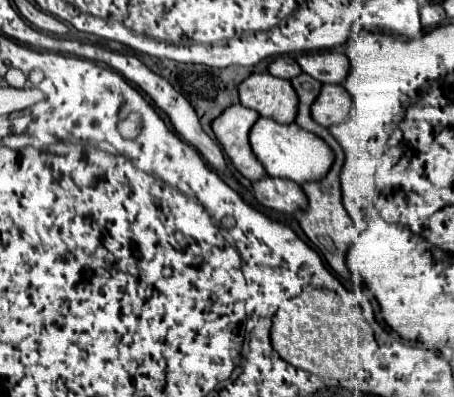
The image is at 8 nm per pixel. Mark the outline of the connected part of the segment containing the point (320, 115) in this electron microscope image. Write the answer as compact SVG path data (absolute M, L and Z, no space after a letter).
M323 84L321 94L315 98L311 106L311 116L317 124L329 128L333 124L345 122L345 118L349 116L349 110L351 110L351 98L343 86Z

